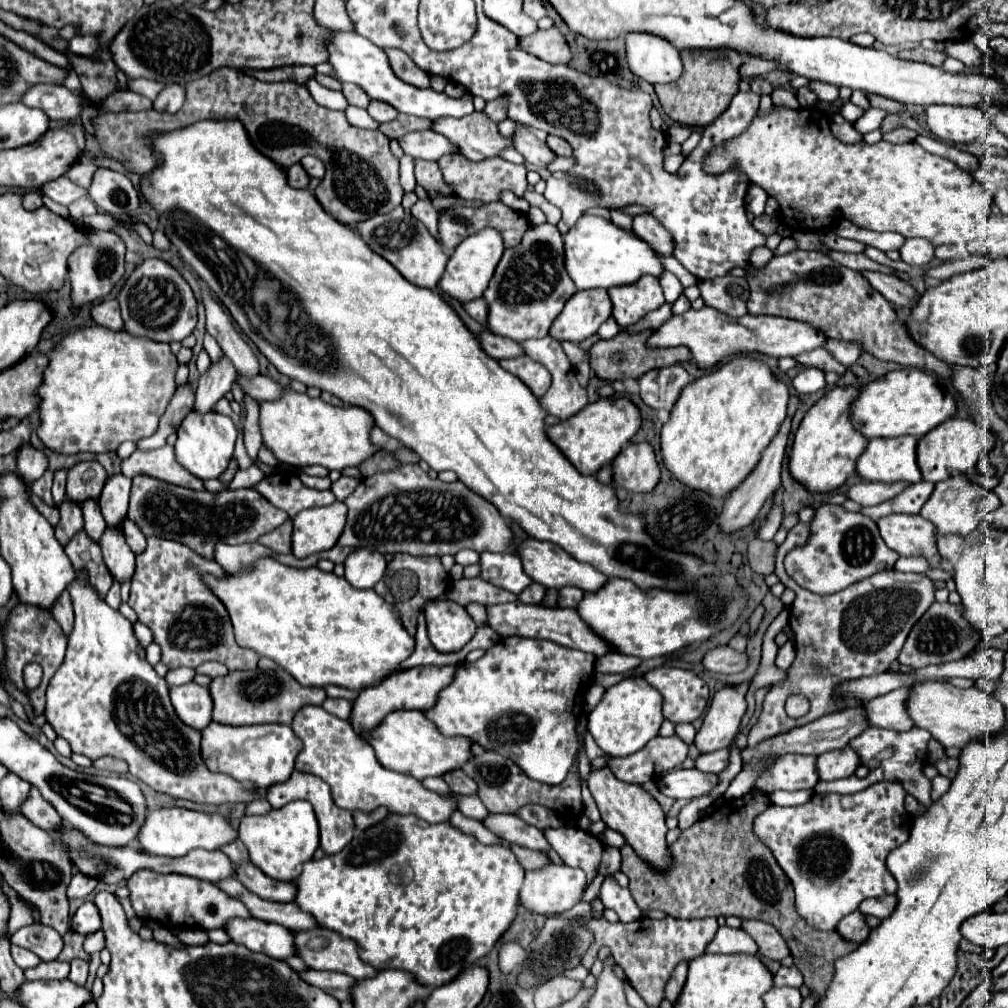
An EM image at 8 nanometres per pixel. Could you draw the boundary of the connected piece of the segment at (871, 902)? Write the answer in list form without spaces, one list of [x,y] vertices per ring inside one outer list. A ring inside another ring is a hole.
[[[888,895],[888,897],[880,897],[880,899],[866,899],[864,903],[860,903],[860,911],[862,913],[870,913],[878,919],[888,917],[896,907],[896,895]]]

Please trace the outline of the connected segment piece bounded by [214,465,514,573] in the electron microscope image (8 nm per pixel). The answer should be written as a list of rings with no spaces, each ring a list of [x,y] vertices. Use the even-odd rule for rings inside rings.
[[[404,465],[398,471],[376,473],[374,477],[364,477],[356,491],[344,499],[348,507],[348,521],[338,539],[338,543],[324,551],[310,555],[306,559],[296,559],[294,555],[272,555],[268,547],[260,543],[244,545],[216,545],[214,559],[226,573],[250,571],[254,563],[262,557],[272,557],[288,567],[306,569],[316,565],[320,559],[330,559],[334,563],[344,563],[350,551],[358,547],[370,547],[386,553],[410,553],[410,555],[456,555],[460,549],[474,551],[514,551],[512,531],[508,521],[498,513],[498,509],[484,497],[470,491],[464,483],[444,483],[432,479],[420,465]]]

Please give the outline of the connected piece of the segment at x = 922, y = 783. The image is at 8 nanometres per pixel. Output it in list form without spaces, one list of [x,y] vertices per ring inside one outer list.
[[[868,727],[862,735],[858,735],[856,739],[852,739],[848,745],[858,753],[860,757],[860,763],[864,767],[870,769],[868,777],[864,779],[856,779],[856,777],[848,777],[848,779],[842,779],[842,781],[832,781],[830,787],[836,789],[838,793],[856,793],[860,789],[866,789],[870,785],[874,785],[876,781],[898,781],[902,783],[902,787],[906,789],[906,811],[915,816],[924,814],[927,808],[924,805],[930,805],[930,803],[937,801],[950,787],[951,781],[942,776],[937,775],[934,779],[926,779],[924,777],[924,767],[928,765],[928,741],[930,741],[930,733],[920,729],[920,727],[914,727],[910,731],[894,731],[894,729],[882,729],[882,727]]]

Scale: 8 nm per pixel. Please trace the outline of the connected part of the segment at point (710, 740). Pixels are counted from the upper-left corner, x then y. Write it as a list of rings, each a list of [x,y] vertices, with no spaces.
[[[740,683],[732,687],[722,687],[714,695],[704,723],[694,739],[694,745],[700,753],[712,753],[730,747],[734,735],[738,733],[740,719],[746,711],[746,691],[748,683]]]

